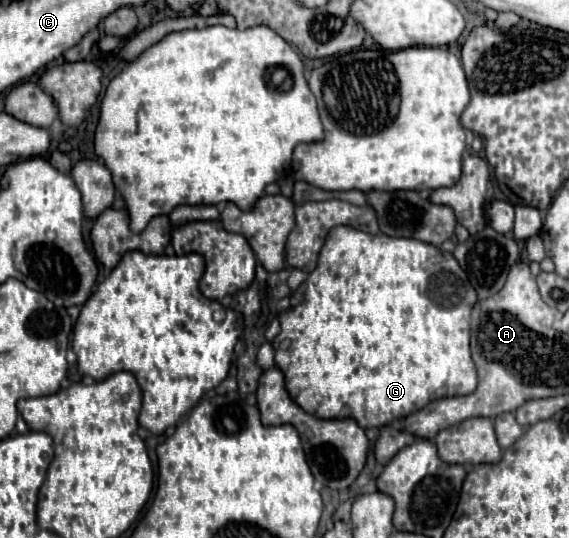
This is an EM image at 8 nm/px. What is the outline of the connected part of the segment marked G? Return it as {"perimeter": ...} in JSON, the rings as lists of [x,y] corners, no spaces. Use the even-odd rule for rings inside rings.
{"perimeter":[[[334,227],[326,237],[326,243],[318,257],[318,267],[308,275],[308,279],[292,293],[290,307],[280,315],[280,333],[274,337],[272,345],[278,357],[276,365],[284,373],[286,391],[292,401],[296,401],[306,413],[320,419],[354,419],[362,429],[368,427],[384,427],[396,419],[402,419],[414,411],[420,411],[434,399],[470,395],[476,389],[476,367],[470,357],[470,313],[476,303],[476,291],[470,287],[466,273],[460,269],[458,261],[450,253],[442,253],[438,247],[404,237],[388,237],[388,235],[370,235],[356,231],[352,227]]]}

